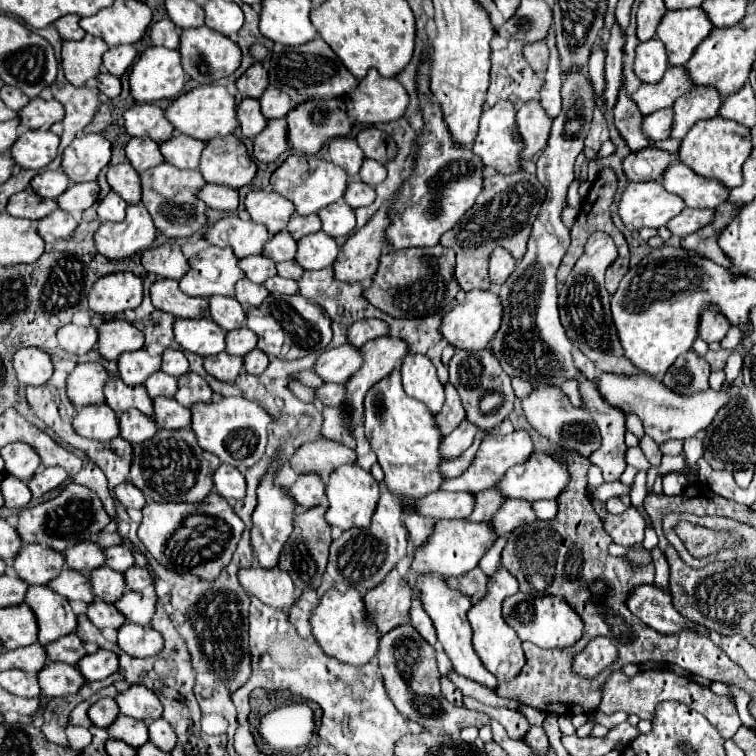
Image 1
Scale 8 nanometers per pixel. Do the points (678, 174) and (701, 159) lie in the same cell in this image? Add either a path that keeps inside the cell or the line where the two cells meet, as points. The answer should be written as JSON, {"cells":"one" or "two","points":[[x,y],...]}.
{"cells":"two","points":[[678,159],[685,166],[691,168],[695,174],[705,178],[714,178],[717,182],[720,182],[720,185],[725,186],[730,191]]}

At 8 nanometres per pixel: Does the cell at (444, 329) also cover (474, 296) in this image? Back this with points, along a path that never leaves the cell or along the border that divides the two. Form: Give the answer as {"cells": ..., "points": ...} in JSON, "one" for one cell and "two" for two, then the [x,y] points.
{"cells":"one","points":[[462,315]]}

